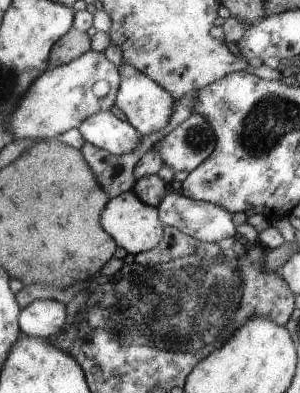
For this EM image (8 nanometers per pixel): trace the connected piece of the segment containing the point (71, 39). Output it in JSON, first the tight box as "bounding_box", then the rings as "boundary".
{"bounding_box":[49,27,91,68],"boundary":[[[73,27],[53,46],[49,60],[50,67],[56,68],[71,63],[73,60],[85,55],[90,49],[91,35]]]}

